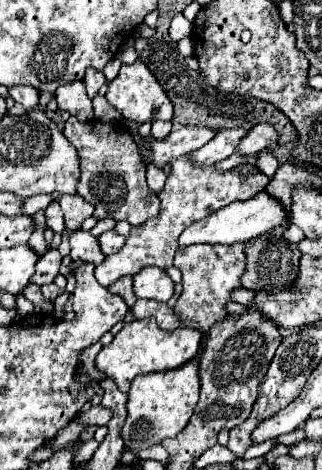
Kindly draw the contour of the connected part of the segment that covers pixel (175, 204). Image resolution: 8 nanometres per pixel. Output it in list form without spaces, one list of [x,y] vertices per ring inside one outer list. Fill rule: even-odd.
[[[184,154],[182,158],[176,158],[174,162],[170,162],[170,168],[172,168],[172,172],[168,174],[166,186],[162,188],[162,192],[158,192],[158,198],[160,198],[158,216],[146,220],[142,226],[132,226],[126,246],[116,254],[106,256],[106,260],[100,266],[96,266],[94,276],[98,280],[98,284],[108,288],[118,278],[122,278],[126,274],[134,276],[144,266],[158,266],[158,268],[166,270],[168,266],[172,266],[174,254],[178,250],[178,236],[190,224],[228,206],[234,200],[248,200],[248,198],[256,196],[268,184],[268,176],[262,172],[254,172],[254,174],[242,178],[238,174],[238,170],[222,172],[216,166],[198,166],[192,162],[190,154]]]

